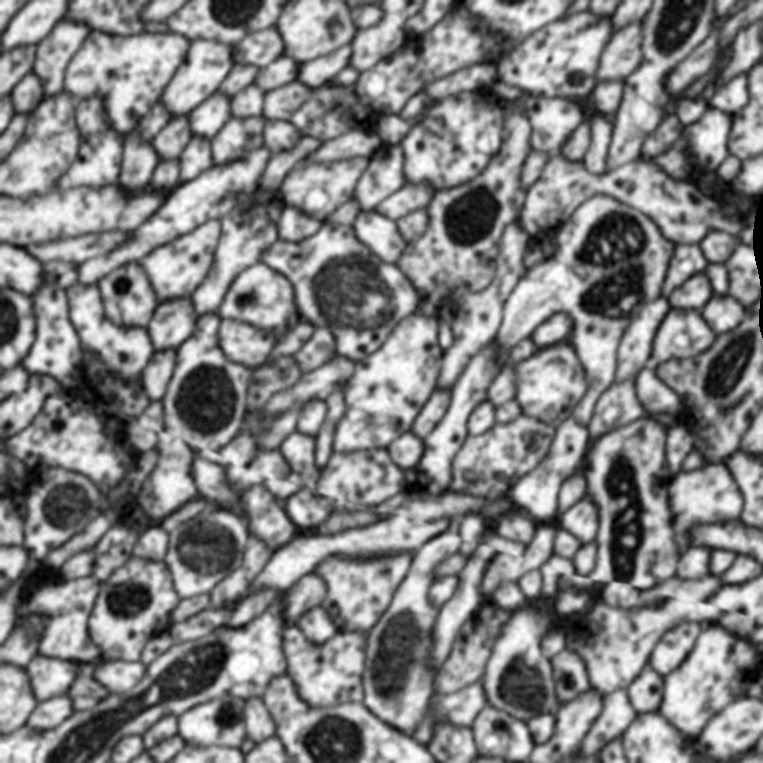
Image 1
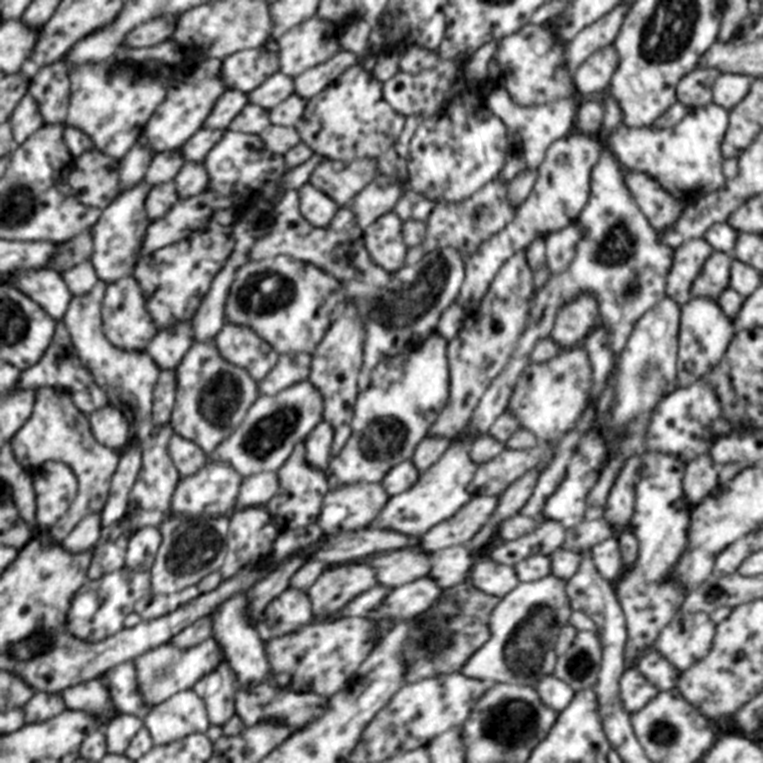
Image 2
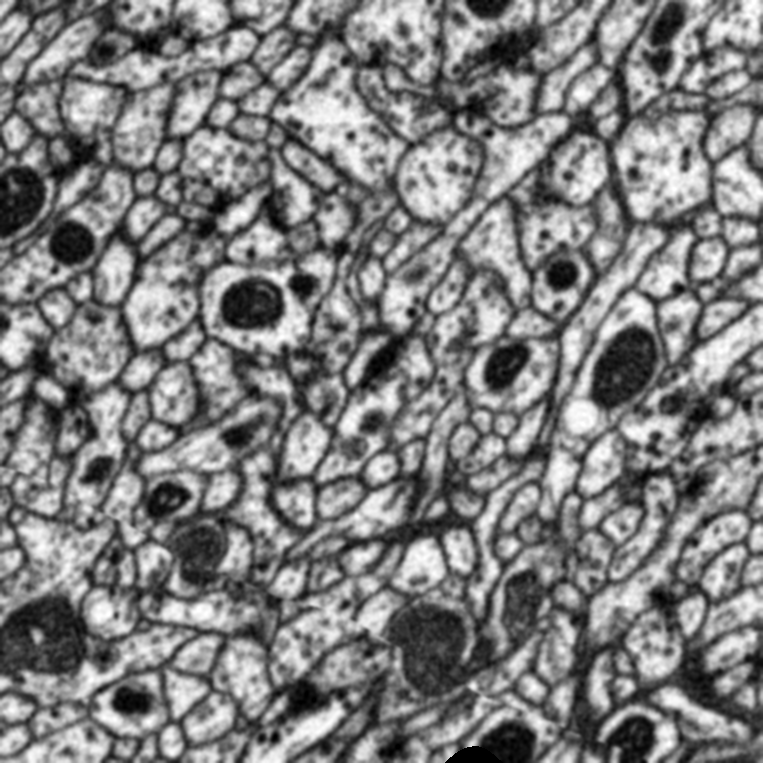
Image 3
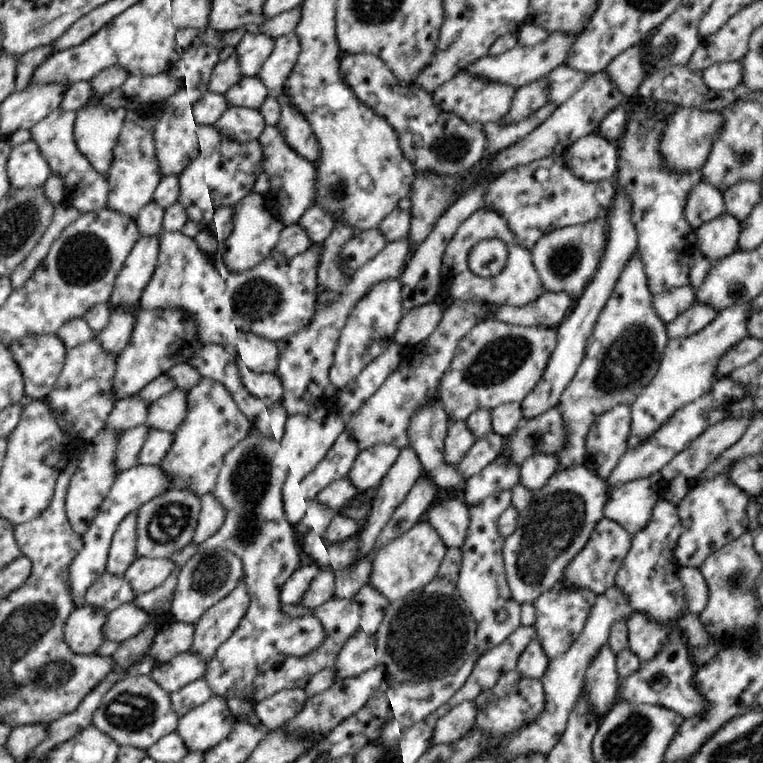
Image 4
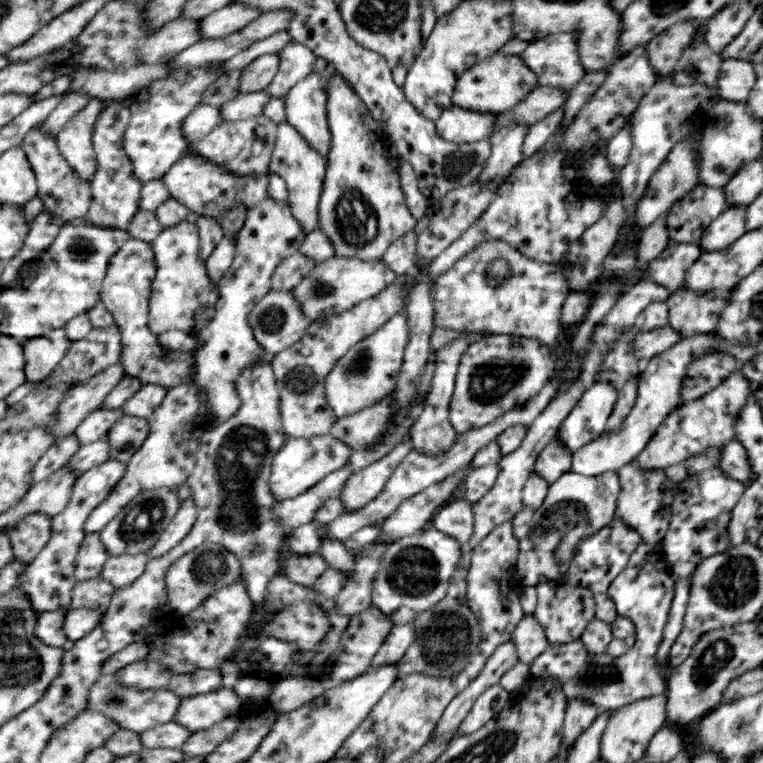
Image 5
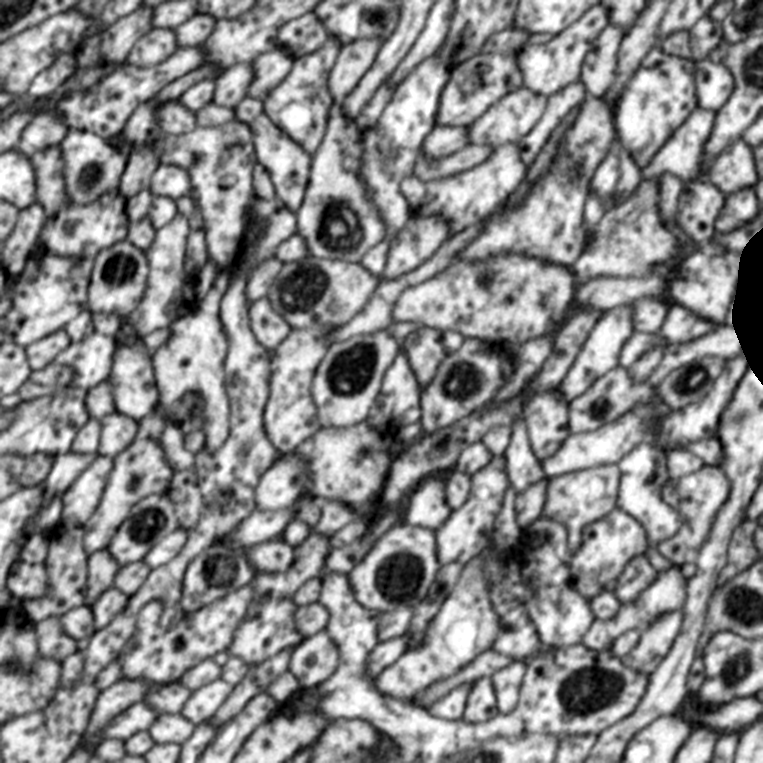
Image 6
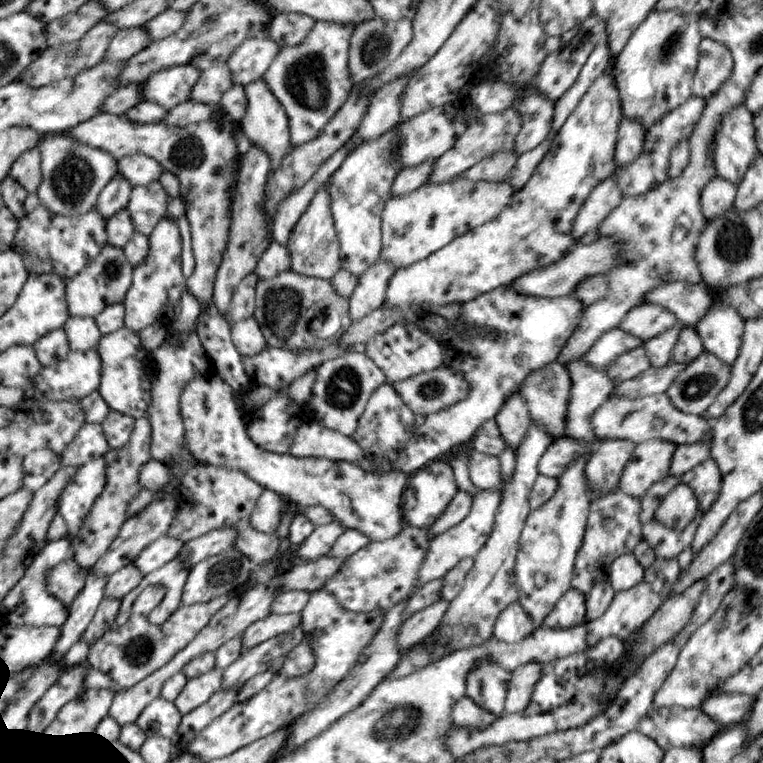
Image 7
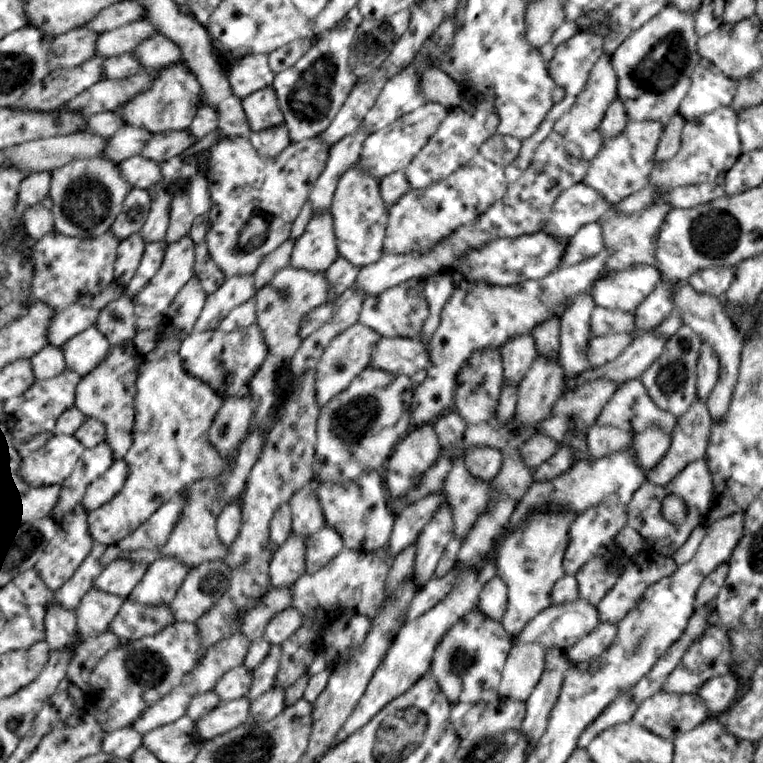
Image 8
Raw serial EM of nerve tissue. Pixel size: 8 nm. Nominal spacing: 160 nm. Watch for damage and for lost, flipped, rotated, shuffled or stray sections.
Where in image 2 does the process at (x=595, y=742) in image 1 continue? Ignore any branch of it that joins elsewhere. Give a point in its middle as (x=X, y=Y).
(x=636, y=690)

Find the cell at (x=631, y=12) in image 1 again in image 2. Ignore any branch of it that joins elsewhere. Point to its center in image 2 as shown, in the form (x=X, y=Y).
(x=604, y=32)

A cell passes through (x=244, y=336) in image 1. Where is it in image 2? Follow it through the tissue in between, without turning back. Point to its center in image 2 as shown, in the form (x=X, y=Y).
(x=237, y=343)

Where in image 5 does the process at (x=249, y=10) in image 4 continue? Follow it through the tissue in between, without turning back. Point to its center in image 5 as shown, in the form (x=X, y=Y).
(x=234, y=17)

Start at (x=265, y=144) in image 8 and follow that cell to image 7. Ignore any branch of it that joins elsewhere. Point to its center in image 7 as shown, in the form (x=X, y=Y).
(x=249, y=234)

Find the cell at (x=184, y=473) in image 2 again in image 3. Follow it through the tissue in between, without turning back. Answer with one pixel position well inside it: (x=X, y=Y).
(x=153, y=437)

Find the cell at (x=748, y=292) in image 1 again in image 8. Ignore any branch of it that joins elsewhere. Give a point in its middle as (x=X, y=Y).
(x=711, y=145)

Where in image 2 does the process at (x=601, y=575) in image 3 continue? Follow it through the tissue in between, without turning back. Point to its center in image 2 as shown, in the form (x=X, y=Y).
(x=606, y=555)

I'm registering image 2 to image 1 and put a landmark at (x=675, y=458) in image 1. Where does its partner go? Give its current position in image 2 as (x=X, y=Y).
(x=705, y=464)

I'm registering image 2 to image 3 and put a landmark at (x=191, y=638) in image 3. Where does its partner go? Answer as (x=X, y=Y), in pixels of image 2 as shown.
(x=168, y=634)

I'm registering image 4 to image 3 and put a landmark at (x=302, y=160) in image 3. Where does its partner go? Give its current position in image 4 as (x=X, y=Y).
(x=306, y=150)

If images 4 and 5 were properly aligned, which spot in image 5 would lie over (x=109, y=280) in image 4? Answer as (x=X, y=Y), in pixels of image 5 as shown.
(x=109, y=269)

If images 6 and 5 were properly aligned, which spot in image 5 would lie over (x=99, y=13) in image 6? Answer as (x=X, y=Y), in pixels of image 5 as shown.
(x=85, y=22)

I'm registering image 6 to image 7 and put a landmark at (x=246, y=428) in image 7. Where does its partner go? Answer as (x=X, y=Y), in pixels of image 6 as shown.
(x=240, y=422)

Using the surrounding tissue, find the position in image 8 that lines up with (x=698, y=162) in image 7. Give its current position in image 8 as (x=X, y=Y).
(x=685, y=170)

